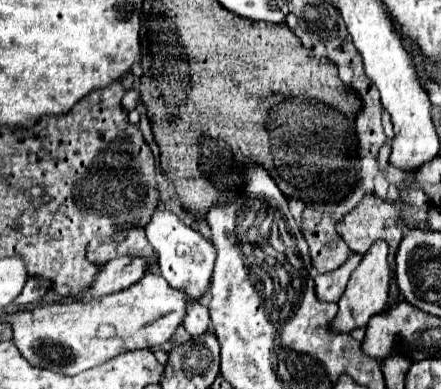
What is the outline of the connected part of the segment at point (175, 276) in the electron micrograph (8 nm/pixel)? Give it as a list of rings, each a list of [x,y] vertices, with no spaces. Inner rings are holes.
[[[156,210],[152,222],[146,226],[146,238],[158,256],[162,278],[172,288],[184,290],[192,300],[200,300],[210,286],[210,276],[216,262],[216,248],[200,232],[196,232],[176,214],[166,210]]]

